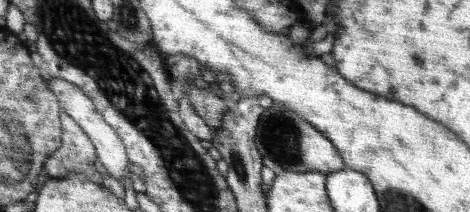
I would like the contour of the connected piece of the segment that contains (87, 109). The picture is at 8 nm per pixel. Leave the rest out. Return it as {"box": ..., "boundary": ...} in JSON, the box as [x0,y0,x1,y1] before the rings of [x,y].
{"box":[48,77,131,183],"boundary":[[[53,77],[48,81],[48,89],[51,89],[51,92],[58,98],[59,105],[64,109],[64,114],[68,114],[90,138],[90,141],[94,144],[97,159],[108,170],[108,173],[122,183],[125,176],[131,179],[130,161],[123,140],[116,133],[116,130],[111,125],[108,125],[103,115],[99,113],[92,97],[85,93],[83,89],[80,89],[79,86],[59,77]]]}

